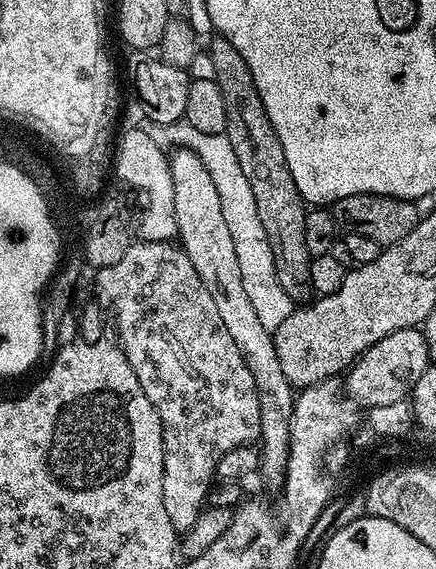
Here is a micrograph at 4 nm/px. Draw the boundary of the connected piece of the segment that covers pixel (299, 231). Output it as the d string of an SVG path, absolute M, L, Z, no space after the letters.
M214 37L208 45L208 52L215 73L214 83L220 85L224 109L228 109L225 134L232 145L232 153L236 153L236 161L240 161L240 170L244 177L248 177L248 185L252 185L252 197L256 197L256 213L260 213L260 225L264 225L268 245L272 249L276 277L288 293L291 304L309 304L312 299L312 256L308 253L308 245L304 245L304 217L308 210L307 204L296 189L296 181L292 181L284 149L280 145L278 134L274 132L274 126L264 109L264 101L256 89L256 81L252 81L252 73L244 57L236 53L236 45L232 45L232 41L221 37Z

